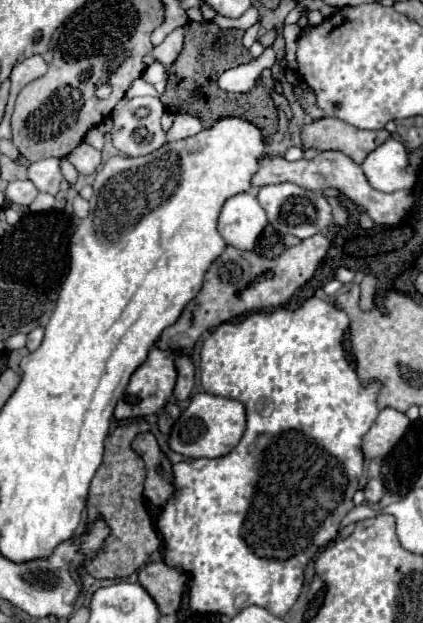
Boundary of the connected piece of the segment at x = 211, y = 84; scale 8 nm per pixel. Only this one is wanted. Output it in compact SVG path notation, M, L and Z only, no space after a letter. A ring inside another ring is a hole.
M189 22L185 26L185 38L195 40L195 42L193 44L187 42L185 50L181 52L183 56L171 66L169 80L167 80L167 90L161 96L161 102L167 106L167 110L175 112L175 100L177 100L179 110L187 112L191 116L197 116L205 128L209 128L221 116L245 116L247 120L257 124L263 130L265 138L269 140L275 134L275 124L277 124L277 110L275 110L275 102L271 98L271 92L273 92L273 86L275 86L271 70L263 70L261 76L255 80L255 86L245 94L231 94L231 92L225 92L217 86L217 78L227 68L247 64L247 62L253 60L249 50L241 44L243 30L237 30L237 28L223 30L215 22L205 22L205 24ZM215 38L223 40L223 46L221 46L219 52L209 50L209 42L215 40ZM189 48L195 48L195 50L189 50ZM205 54L207 54L207 58L205 58ZM215 56L219 56L219 58L215 58Z

